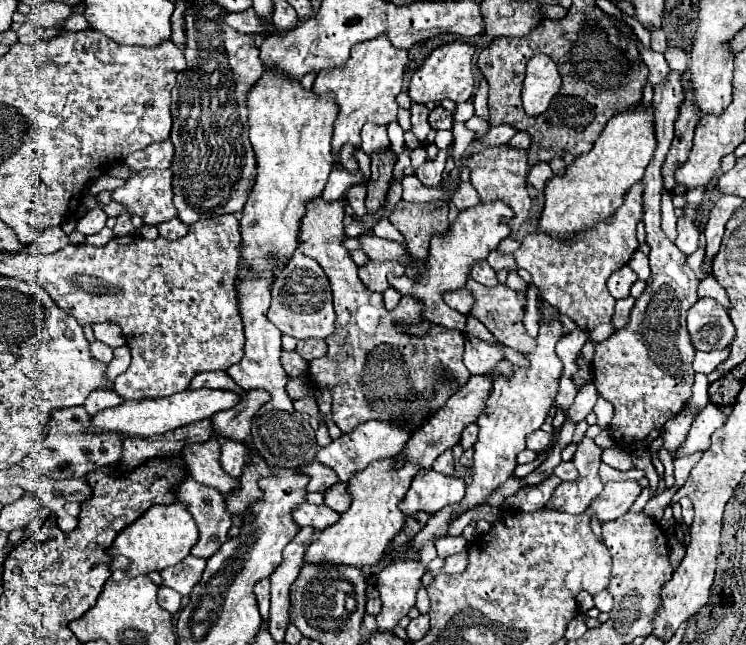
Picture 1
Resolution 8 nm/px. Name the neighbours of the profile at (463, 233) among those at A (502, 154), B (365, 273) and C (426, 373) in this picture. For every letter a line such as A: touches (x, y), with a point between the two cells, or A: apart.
A: touches (509, 207)
B: touches (396, 274)
C: touches (420, 319)

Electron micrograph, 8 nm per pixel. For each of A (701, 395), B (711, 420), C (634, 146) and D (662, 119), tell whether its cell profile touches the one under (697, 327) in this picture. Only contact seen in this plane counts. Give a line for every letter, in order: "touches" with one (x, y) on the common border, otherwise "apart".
A: apart
B: apart
C: apart
D: touches (687, 328)

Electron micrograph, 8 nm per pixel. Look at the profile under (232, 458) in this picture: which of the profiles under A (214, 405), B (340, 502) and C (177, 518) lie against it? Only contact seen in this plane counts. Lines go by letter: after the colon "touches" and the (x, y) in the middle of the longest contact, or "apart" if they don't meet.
A: apart
B: apart
C: apart

